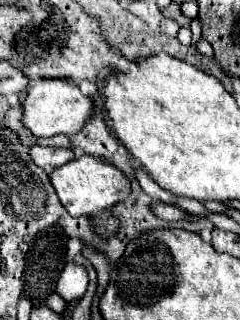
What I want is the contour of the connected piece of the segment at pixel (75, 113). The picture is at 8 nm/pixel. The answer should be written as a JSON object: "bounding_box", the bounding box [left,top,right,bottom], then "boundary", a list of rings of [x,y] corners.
{"bounding_box":[23,78,95,136],"boundary":[[[43,78],[37,80],[23,102],[23,122],[35,136],[55,136],[55,134],[77,134],[83,132],[85,124],[91,120],[95,108],[93,96],[81,94],[79,86],[67,78]]]}

